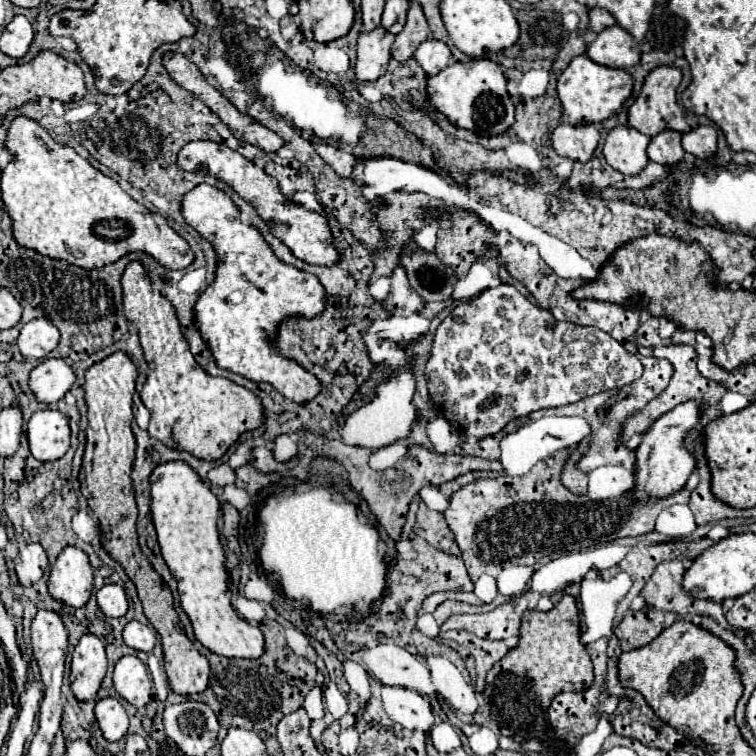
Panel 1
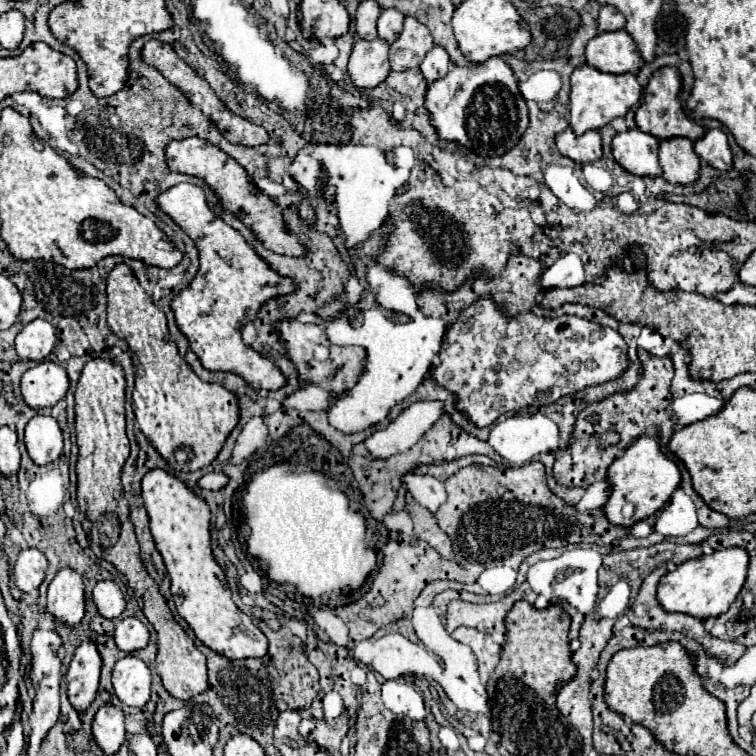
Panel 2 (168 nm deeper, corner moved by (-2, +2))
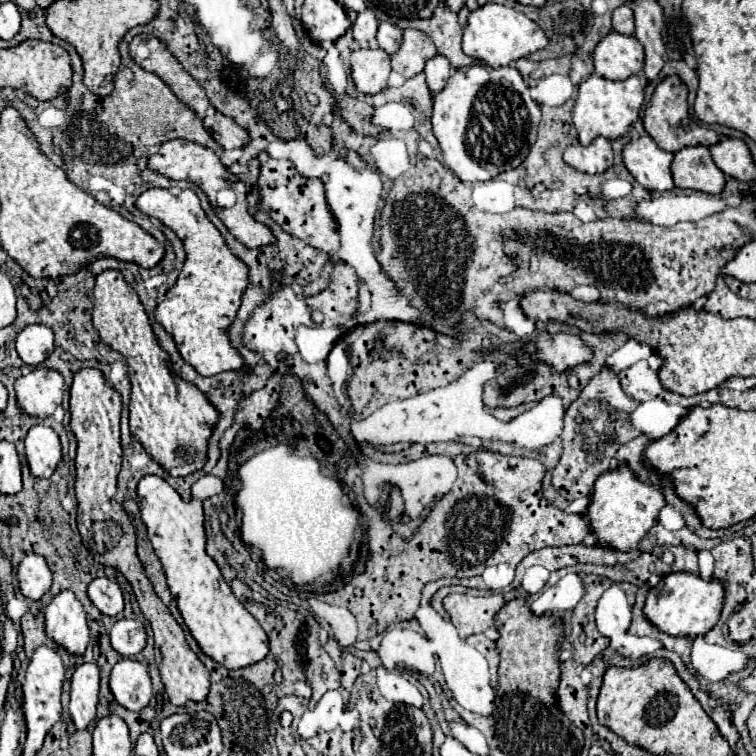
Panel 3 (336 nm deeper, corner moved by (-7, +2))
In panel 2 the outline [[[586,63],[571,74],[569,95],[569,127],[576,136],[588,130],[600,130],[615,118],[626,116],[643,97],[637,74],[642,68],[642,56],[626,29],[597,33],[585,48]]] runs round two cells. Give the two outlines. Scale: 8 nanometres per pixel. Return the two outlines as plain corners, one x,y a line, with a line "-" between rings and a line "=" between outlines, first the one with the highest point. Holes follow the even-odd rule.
626,29
597,33
585,48
588,66
608,74
637,75
642,68
642,56
=
584,64
576,68
571,74
571,92
569,95
569,127
576,136
582,136
588,130
600,130
610,125
615,118
626,116
627,112
636,108
643,97
637,75
608,74
600,72
592,66

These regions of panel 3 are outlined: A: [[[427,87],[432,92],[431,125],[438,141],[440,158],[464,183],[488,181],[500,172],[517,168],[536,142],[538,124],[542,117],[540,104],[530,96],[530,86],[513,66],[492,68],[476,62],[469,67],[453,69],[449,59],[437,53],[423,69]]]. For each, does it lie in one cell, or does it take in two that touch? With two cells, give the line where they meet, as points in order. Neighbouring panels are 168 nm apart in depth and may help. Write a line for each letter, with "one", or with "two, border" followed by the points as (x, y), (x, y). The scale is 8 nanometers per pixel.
A: two, border (454, 69), (440, 90), (432, 93)

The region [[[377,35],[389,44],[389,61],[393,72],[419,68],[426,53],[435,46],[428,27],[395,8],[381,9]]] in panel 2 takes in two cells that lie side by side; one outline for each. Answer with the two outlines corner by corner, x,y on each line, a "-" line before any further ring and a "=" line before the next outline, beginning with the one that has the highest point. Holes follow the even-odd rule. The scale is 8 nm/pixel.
395,8
381,9
381,14
377,21
378,38
389,45
394,43
402,32
404,18
405,15
=
405,16
400,36
389,45
391,71
405,72
411,68
419,68
426,53
434,46
428,27
412,16

